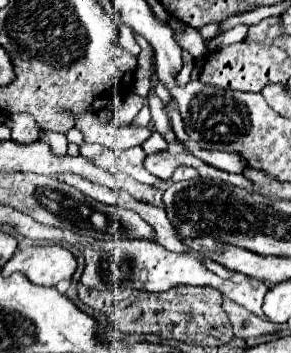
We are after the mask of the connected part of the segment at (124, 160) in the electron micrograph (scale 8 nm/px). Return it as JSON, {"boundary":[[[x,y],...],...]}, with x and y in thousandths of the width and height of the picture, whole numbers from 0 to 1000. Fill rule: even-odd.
{"boundary":[[[485,411],[457,416],[457,422],[436,422],[423,433],[388,433],[381,428],[361,428],[354,445],[340,445],[340,467],[354,467],[361,479],[381,479],[381,467],[395,473],[395,484],[430,484],[436,496],[464,501],[471,513],[485,518],[505,518],[505,524],[526,524],[540,535],[574,535],[574,513],[560,507],[540,507],[533,496],[519,496],[512,484],[498,484],[491,473],[491,450],[498,450],[498,433],[485,422]]]}

